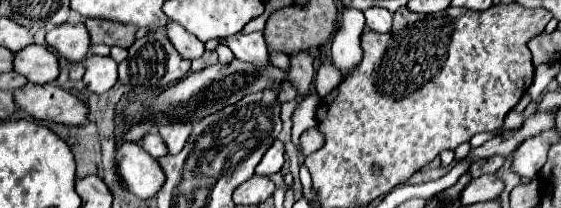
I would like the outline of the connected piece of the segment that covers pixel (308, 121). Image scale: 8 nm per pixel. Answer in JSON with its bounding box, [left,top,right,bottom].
[292,90,320,146]

